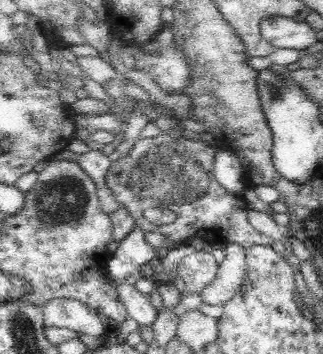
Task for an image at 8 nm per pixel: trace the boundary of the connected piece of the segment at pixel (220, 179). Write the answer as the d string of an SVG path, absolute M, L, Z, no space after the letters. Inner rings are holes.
M216 145L213 171L217 182L232 194L242 194L247 183L238 157Z

